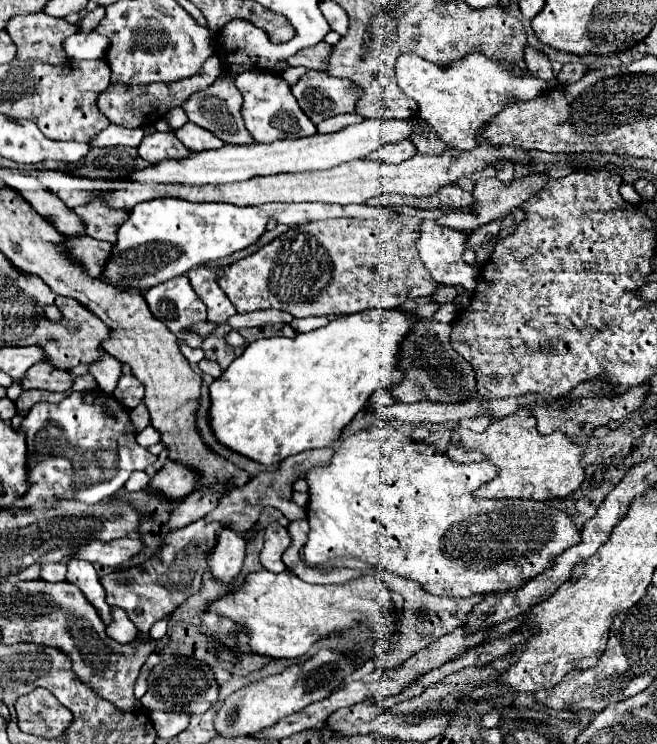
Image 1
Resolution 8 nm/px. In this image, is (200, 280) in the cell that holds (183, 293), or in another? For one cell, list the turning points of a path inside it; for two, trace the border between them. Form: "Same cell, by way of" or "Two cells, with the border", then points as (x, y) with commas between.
Two cells, with the border (186, 275), (190, 280), (193, 290), (196, 290), (199, 298), (205, 303), (208, 321)

